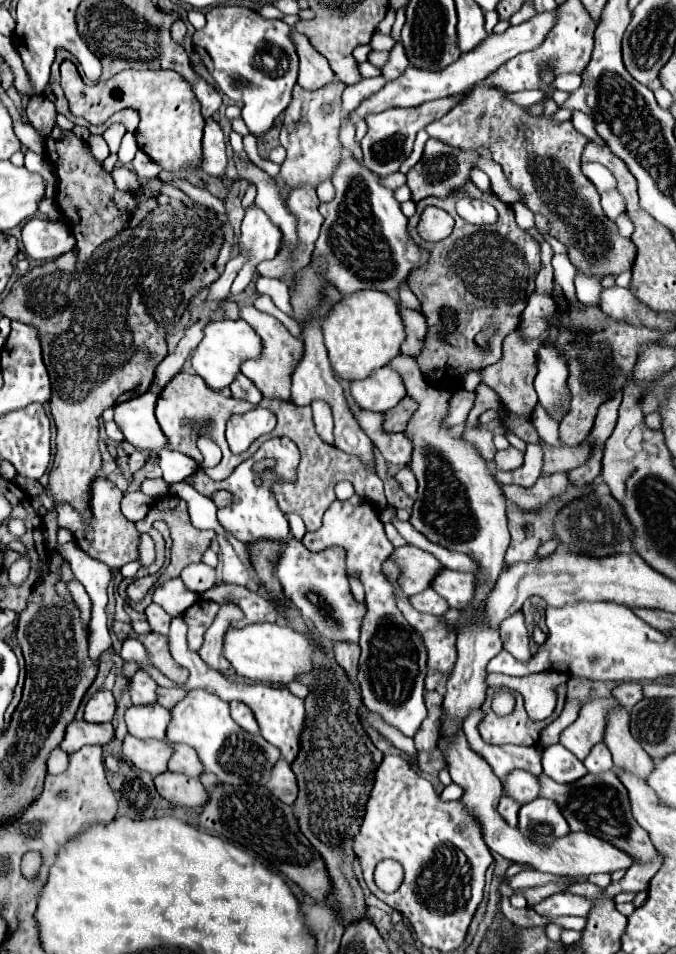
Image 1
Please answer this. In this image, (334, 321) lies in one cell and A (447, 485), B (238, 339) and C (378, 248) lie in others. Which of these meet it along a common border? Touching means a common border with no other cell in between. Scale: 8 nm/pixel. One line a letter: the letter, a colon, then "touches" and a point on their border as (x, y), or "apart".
A: touches (394, 359)
B: apart
C: touches (370, 289)

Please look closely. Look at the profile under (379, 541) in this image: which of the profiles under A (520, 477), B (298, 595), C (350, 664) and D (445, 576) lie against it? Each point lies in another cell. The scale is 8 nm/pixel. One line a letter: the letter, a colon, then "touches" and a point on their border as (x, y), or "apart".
A: apart
B: touches (328, 547)
C: touches (358, 667)
D: apart

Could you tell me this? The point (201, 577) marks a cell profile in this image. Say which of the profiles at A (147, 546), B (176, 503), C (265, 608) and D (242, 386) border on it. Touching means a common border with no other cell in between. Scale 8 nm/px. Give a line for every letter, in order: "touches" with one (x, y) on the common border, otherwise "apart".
A: apart
B: touches (188, 565)
C: touches (207, 589)
D: apart

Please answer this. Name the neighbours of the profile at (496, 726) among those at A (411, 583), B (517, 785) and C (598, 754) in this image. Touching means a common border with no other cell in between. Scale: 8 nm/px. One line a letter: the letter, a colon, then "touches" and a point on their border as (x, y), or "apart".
A: apart
B: apart
C: apart

